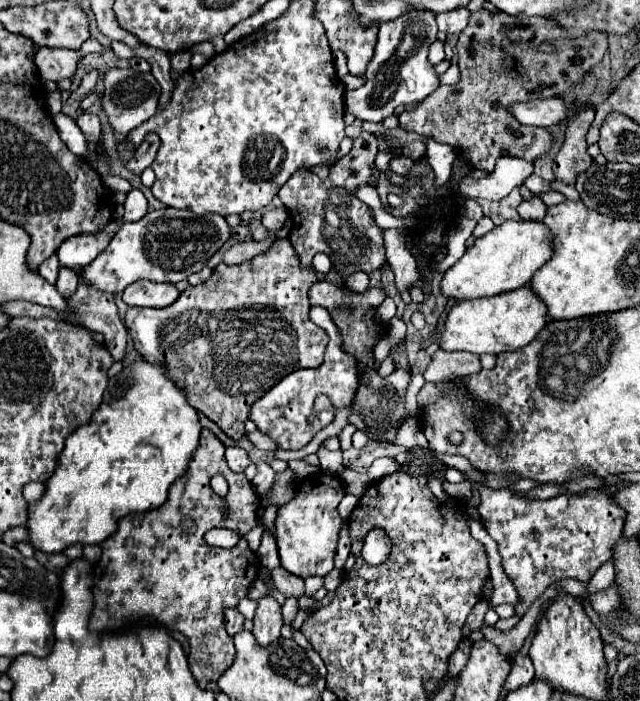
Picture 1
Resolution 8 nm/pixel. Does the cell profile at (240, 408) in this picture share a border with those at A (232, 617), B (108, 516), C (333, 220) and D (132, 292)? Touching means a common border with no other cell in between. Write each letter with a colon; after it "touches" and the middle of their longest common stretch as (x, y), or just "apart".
A: apart
B: touches (173, 382)
C: touches (300, 260)
D: touches (156, 307)

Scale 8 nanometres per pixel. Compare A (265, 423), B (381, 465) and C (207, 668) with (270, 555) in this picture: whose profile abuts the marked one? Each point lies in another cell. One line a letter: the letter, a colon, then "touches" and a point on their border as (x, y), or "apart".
A: apart
B: apart
C: touches (258, 560)

